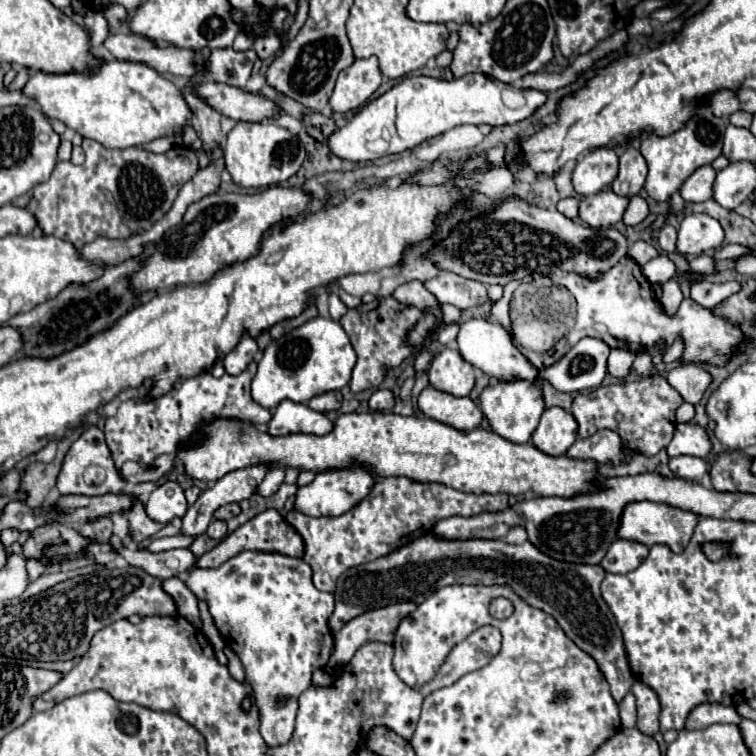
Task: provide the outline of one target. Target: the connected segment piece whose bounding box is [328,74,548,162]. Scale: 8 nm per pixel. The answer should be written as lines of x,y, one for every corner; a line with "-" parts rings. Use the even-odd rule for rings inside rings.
466,74
450,82
428,76
404,78
380,98
368,102
342,128
330,134
328,148
338,158
368,162
388,154
400,154
404,150
410,150
424,140
430,140
460,124
516,124
524,118
530,118
540,106
544,106
548,98
546,92
522,88
524,104
520,108
508,108
502,100
502,92
504,90
500,90
500,82
484,74

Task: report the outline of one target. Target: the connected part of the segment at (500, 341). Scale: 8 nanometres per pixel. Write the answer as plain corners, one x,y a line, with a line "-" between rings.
484,318
466,320
460,326
458,352
468,364
472,364
474,368
482,370
486,376
496,378
496,380
504,380
504,382
510,382
510,380
536,380
536,376
538,376
538,370
514,346
512,336
500,324
492,324

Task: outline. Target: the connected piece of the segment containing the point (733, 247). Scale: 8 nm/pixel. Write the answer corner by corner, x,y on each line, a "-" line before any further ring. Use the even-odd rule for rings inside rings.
728,244
722,247
722,250
718,250
714,253
713,259
715,262
721,259
731,259
734,256
742,256
742,254
748,254
750,250
746,246
741,246
738,244

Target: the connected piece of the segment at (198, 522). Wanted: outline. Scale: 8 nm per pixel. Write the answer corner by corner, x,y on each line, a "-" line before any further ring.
248,466
244,470
234,470
226,474
224,478
216,480
210,484
200,498
188,508
186,516
182,518
182,528
180,534
198,538
200,534
206,532
208,524
214,518
214,512
230,502
242,502
250,498
256,492
256,486
264,480
268,472
268,466

